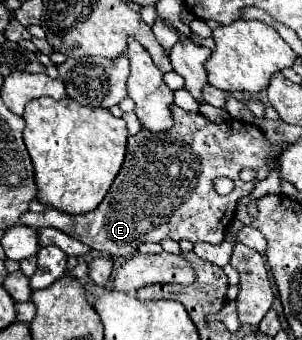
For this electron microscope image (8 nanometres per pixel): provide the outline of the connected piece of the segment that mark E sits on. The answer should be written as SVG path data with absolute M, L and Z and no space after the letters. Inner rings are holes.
M175 103L171 105L171 115L171 129L161 133L141 129L137 135L129 137L125 163L97 209L83 215L69 215L57 209L45 209L43 213L27 211L21 215L21 223L33 229L57 227L101 251L109 259L129 259L137 255L137 247L147 241L159 243L163 239L187 239L191 243L205 241L221 245L227 227L235 219L237 201L249 195L257 181L267 177L269 143L251 123L237 119L213 123L199 113L177 107ZM243 167L257 171L257 177L251 183L239 179ZM219 177L229 177L235 183L235 189L225 197L219 197L213 189L213 183Z

